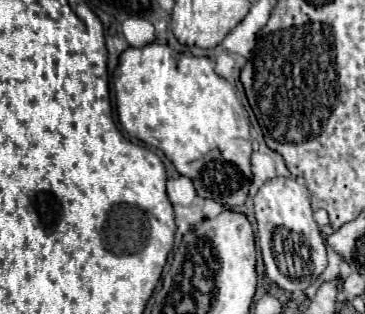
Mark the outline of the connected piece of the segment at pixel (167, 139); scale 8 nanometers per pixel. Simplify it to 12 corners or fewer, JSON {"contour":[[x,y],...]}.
{"contour":[[118,58],[122,128],[200,196],[246,200],[250,126],[212,58]]}

